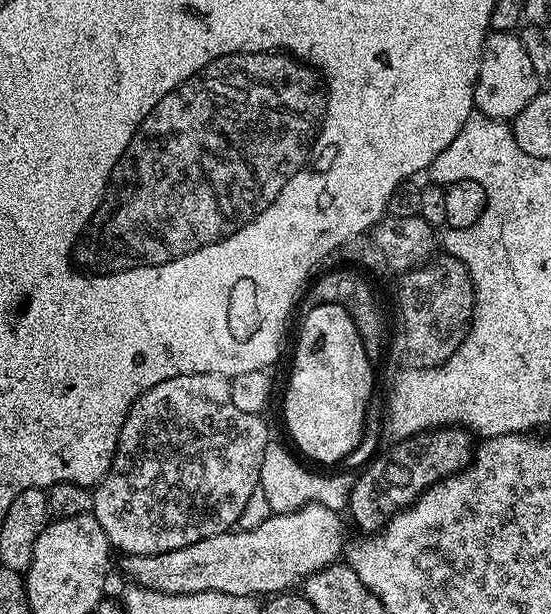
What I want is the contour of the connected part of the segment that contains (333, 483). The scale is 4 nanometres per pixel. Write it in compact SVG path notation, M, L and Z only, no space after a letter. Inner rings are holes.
M269 442L265 446L265 459L261 462L259 488L265 490L272 513L286 514L295 508L304 508L307 504L329 506L329 510L342 513L351 503L351 491L355 485L346 471L340 470L336 476L318 476L306 468L306 463L298 464L281 445ZM304 464L304 465L303 465Z

